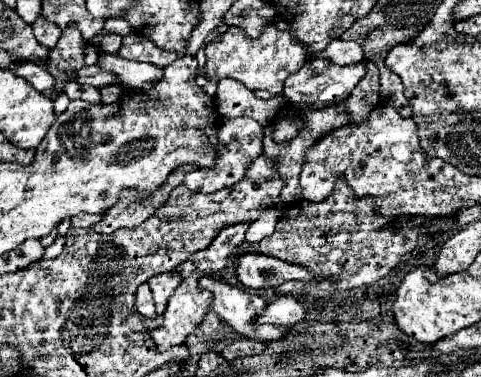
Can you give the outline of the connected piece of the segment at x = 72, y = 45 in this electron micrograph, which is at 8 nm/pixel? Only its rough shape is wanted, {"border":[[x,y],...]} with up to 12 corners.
{"border":[[76,24],[62,30],[50,50],[56,92],[70,70],[84,66],[84,38]]}

